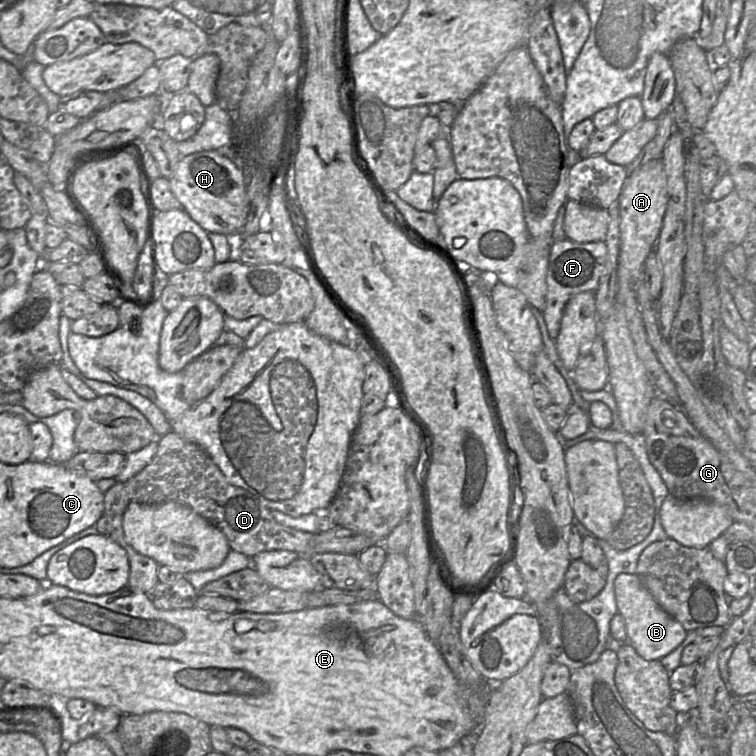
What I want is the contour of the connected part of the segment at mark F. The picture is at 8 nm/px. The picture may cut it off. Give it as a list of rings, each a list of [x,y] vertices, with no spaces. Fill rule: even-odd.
[[[568,238],[554,241],[549,255],[546,273],[547,293],[542,312],[552,339],[559,335],[563,312],[568,301],[581,292],[596,292],[599,280],[605,273],[606,261],[607,246],[604,241],[576,243]]]

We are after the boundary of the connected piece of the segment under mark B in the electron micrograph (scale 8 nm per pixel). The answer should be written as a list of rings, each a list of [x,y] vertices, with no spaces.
[[[621,573],[615,580],[618,612],[624,618],[628,642],[647,661],[660,660],[677,648],[687,636],[684,627],[663,610],[638,575]]]

